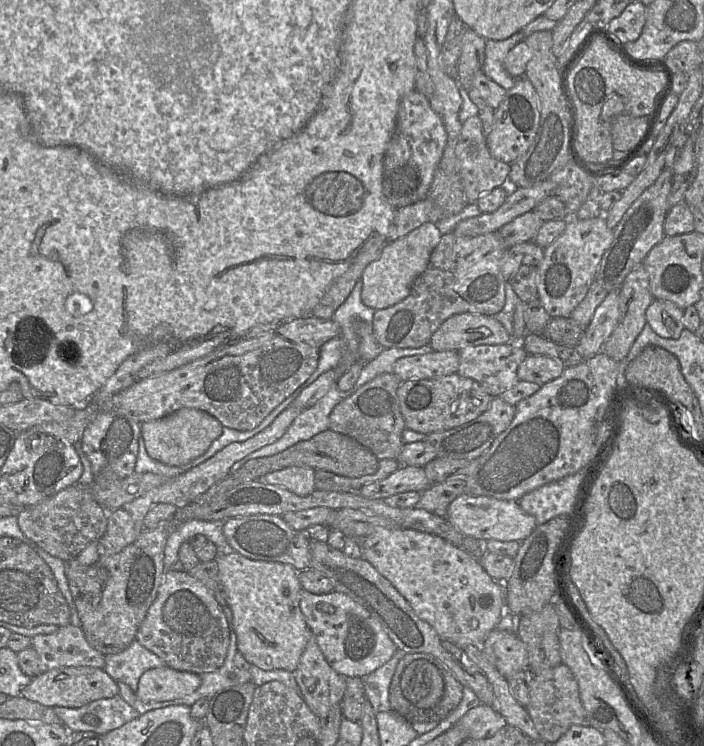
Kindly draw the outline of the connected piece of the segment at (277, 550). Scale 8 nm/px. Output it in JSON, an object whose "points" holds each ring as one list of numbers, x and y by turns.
{"points":[[255,514,226,519,223,533,229,549,248,559,290,564,298,572,311,566,310,539,305,532,291,528,281,516]]}

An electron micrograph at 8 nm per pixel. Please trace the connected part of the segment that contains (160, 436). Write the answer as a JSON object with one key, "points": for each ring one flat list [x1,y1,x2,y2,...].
{"points":[[181,408,161,419,140,424,141,436,148,455,168,466,182,466,202,456,222,434,224,427,208,412,195,408]]}

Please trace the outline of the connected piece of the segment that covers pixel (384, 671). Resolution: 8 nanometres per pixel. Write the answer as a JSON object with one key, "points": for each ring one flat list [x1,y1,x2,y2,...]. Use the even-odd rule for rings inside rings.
{"points":[[397,650,385,664,363,677,365,697,375,713,390,711,389,686,397,663,405,654]]}

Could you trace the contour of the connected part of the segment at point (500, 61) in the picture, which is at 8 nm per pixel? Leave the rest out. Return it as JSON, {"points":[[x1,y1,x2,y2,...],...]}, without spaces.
{"points":[[520,31,505,40,486,40,485,60,482,71,506,91,515,85,517,79,506,71,504,60,510,50,524,38,525,36]]}

